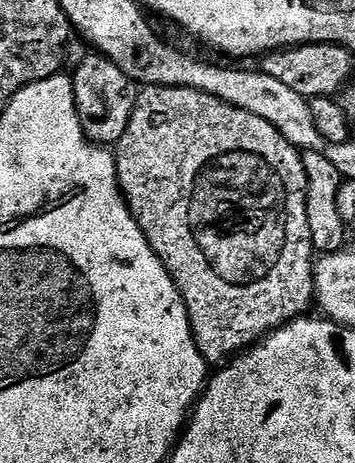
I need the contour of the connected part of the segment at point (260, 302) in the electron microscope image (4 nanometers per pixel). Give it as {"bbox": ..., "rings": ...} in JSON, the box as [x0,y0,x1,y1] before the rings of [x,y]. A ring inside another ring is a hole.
{"bbox":[115,86,315,365],"rings":[[[142,86],[127,125],[127,133],[115,145],[117,161],[117,184],[121,186],[121,196],[129,206],[133,220],[139,225],[143,237],[159,257],[159,261],[173,278],[173,284],[179,289],[181,299],[189,314],[189,324],[193,330],[193,340],[206,364],[224,365],[230,359],[249,350],[255,343],[261,342],[272,331],[286,327],[295,319],[302,318],[305,311],[315,303],[313,294],[313,264],[315,252],[311,245],[311,229],[307,229],[307,173],[303,173],[302,152],[275,129],[275,125],[262,117],[225,104],[215,96],[191,88],[167,88]]]}

